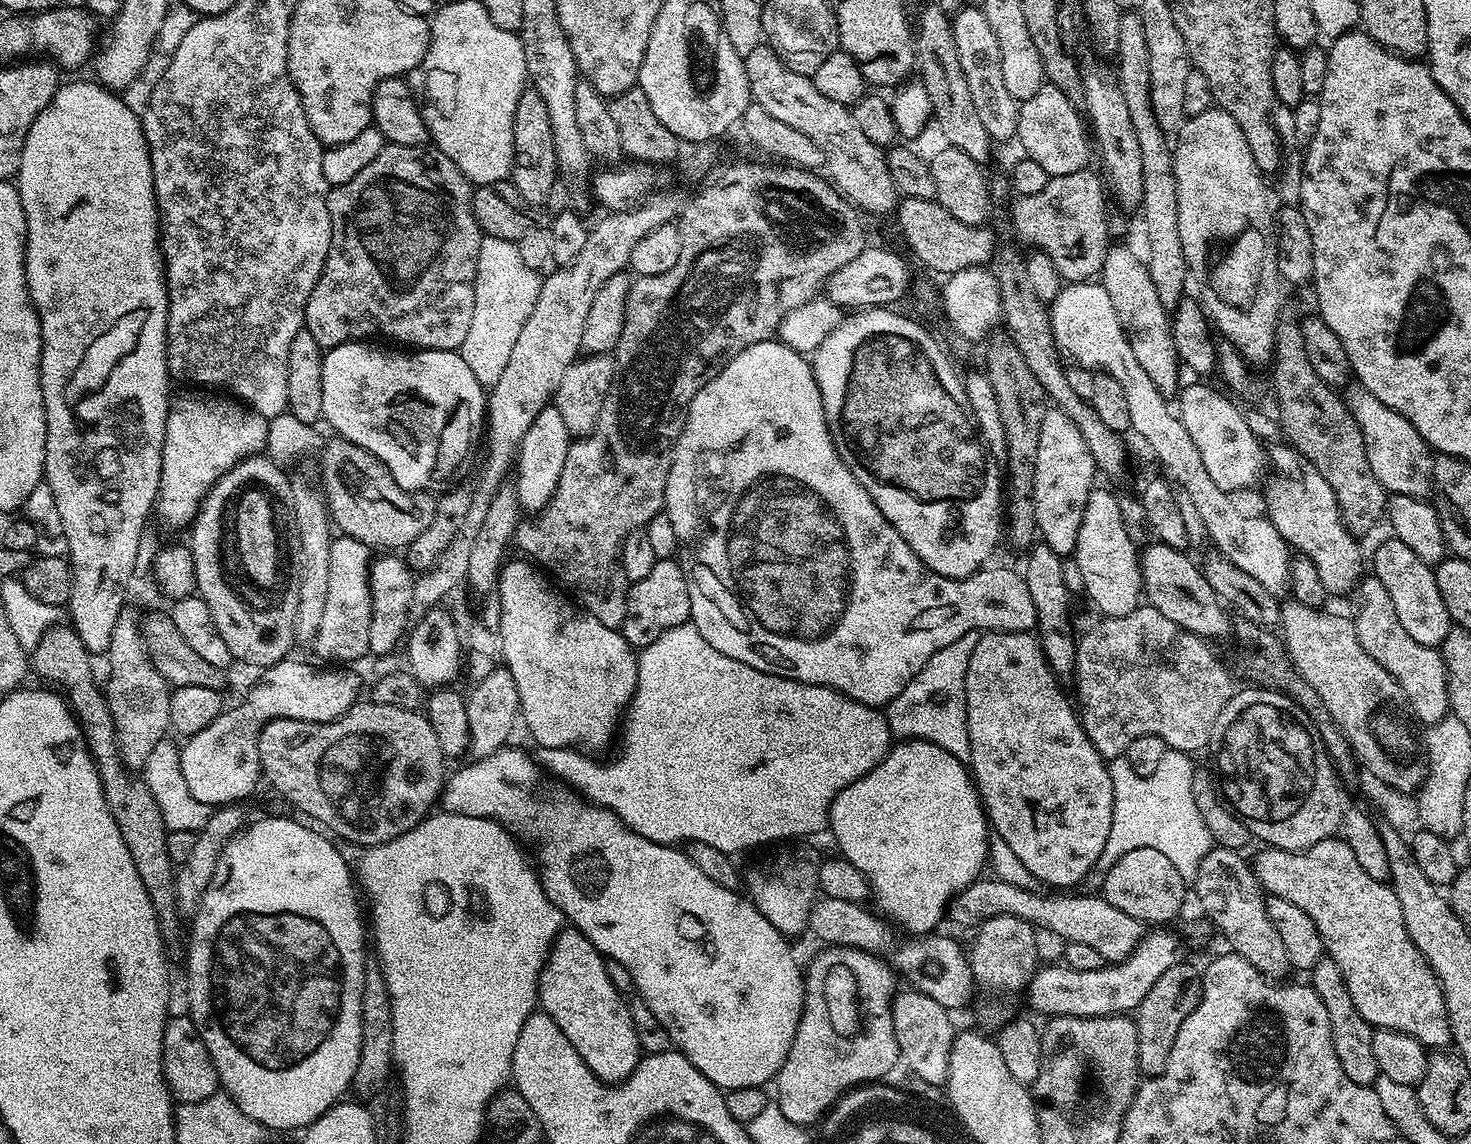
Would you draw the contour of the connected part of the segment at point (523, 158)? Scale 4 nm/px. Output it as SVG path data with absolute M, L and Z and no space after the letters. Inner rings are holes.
M525 87L522 98L518 98L518 110L514 110L514 158L510 179L525 205L532 206L532 204L544 204L551 198L559 176L554 130L550 124L546 102L534 87Z

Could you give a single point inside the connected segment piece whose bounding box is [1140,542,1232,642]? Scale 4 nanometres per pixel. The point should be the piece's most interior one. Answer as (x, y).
(1173, 583)

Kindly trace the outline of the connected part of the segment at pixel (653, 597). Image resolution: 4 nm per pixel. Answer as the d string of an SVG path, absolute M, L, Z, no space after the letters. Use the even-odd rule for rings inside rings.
M675 559L657 560L654 570L646 574L646 578L635 581L628 589L626 598L626 618L622 629L626 642L633 649L643 650L650 646L666 630L674 630L678 626L689 623L692 614L690 590L684 569Z

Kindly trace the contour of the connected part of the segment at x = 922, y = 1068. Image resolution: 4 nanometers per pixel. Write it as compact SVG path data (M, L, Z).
M915 990L907 991L901 991L892 1001L894 1038L898 1038L903 1067L908 1067L921 1080L921 1085L947 1085L950 1052L958 1031L957 1025L952 1025L953 1013L926 994Z

